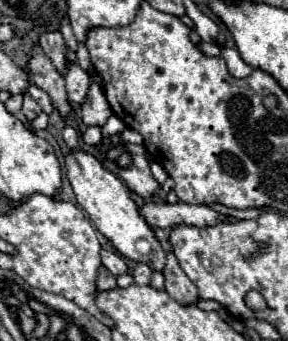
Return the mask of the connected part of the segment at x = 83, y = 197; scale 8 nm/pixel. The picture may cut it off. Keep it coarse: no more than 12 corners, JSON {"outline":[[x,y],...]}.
{"outline":[[67,153],[67,179],[97,231],[153,271],[165,251],[127,185],[91,153]]}

